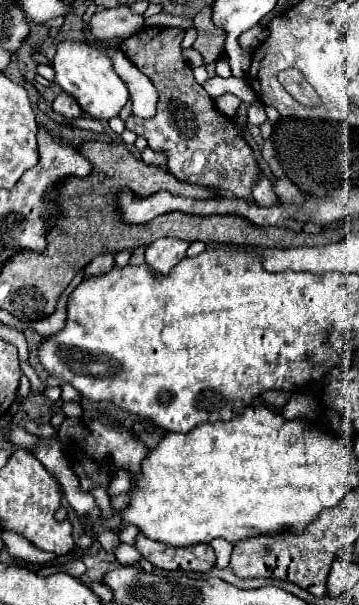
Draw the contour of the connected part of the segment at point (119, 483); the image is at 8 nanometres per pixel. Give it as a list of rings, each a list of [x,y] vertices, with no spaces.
[[[116,476],[116,478],[112,480],[112,484],[106,488],[106,492],[108,492],[108,496],[112,498],[112,496],[116,496],[116,494],[128,492],[128,488],[130,488],[130,482],[126,482],[122,476]]]

